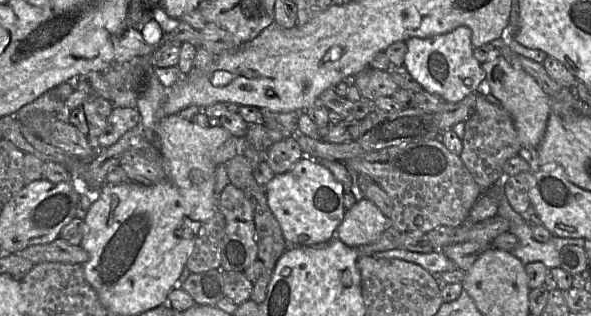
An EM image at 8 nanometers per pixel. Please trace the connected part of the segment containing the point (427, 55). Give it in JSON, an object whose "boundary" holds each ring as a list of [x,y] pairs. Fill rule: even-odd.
{"boundary":[[[460,26],[452,32],[428,38],[412,37],[406,44],[408,51],[404,65],[408,72],[424,90],[447,102],[461,101],[467,95],[476,92],[485,80],[485,71],[473,54],[472,30],[467,26]]]}

